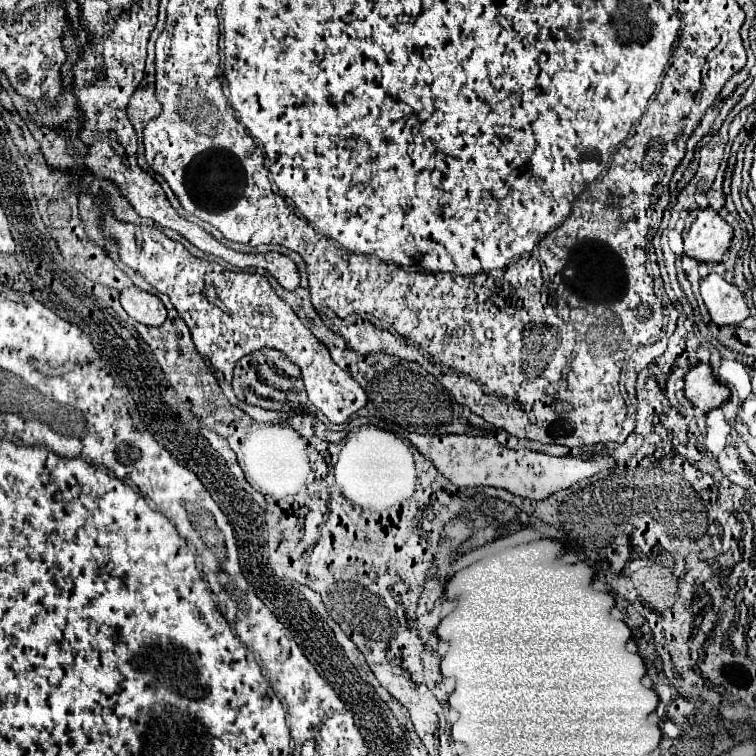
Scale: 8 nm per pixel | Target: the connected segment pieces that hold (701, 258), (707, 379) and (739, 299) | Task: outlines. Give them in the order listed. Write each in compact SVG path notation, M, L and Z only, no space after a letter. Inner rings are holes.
M692 210L684 222L684 254L698 262L720 262L732 240L732 228L712 210Z
M696 364L684 376L684 382L686 382L684 386L686 398L690 400L692 406L702 410L704 414L714 408L720 408L722 402L730 398L728 386L724 386L714 378L710 364Z
M708 274L700 284L700 292L714 324L740 324L748 318L748 306L742 292L720 274Z

